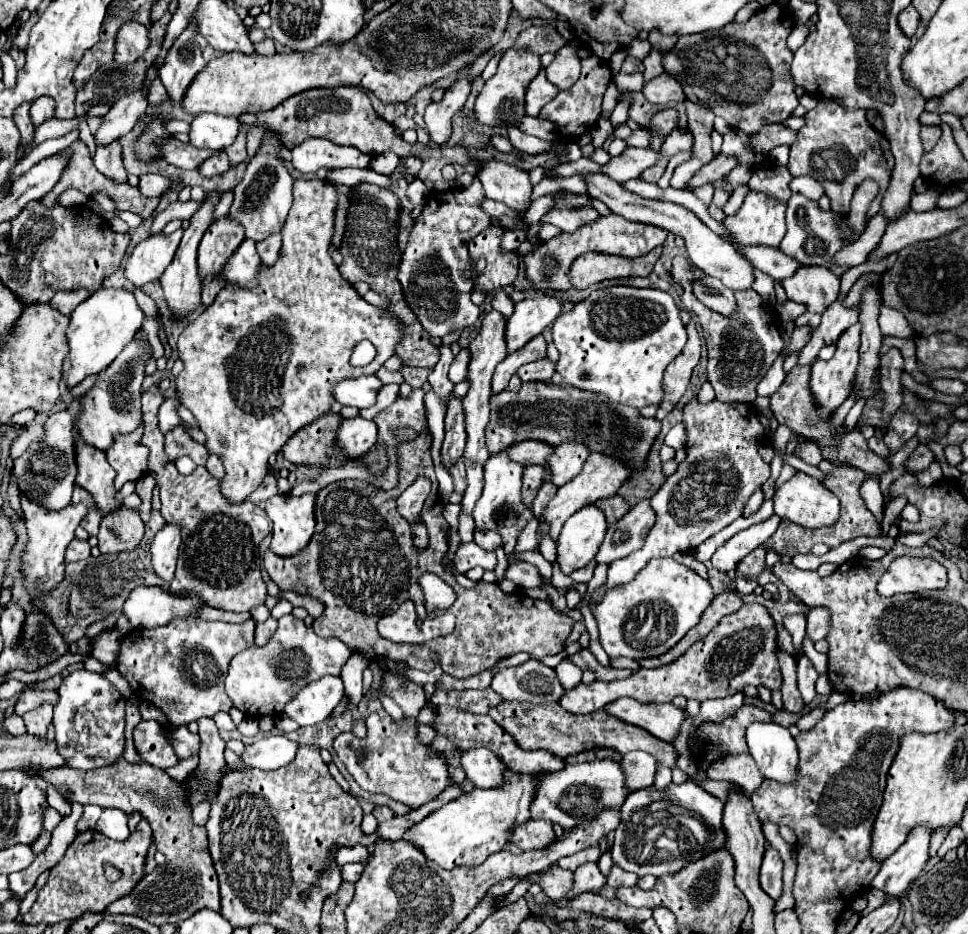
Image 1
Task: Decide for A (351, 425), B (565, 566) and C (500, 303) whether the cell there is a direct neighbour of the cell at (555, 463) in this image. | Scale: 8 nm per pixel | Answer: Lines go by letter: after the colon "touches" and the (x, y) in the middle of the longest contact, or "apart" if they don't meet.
A: apart
B: apart
C: apart

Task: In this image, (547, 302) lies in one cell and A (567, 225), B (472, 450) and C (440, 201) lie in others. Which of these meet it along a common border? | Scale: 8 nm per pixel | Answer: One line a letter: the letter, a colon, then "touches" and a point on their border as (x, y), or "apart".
A: apart
B: touches (504, 337)
C: apart

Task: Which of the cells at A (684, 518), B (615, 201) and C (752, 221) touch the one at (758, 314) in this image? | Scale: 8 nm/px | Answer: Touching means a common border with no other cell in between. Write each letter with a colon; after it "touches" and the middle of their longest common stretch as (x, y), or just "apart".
A: touches (733, 401)
B: touches (742, 290)
C: apart

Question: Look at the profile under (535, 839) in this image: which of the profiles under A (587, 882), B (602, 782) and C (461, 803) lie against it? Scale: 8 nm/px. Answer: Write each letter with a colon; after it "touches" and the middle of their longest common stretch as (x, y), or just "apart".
A: apart
B: touches (544, 819)
C: touches (515, 825)

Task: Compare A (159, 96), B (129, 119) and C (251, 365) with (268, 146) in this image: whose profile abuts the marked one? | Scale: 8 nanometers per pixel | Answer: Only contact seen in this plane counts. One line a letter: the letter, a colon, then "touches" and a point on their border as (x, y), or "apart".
A: apart
B: apart
C: touches (290, 206)

